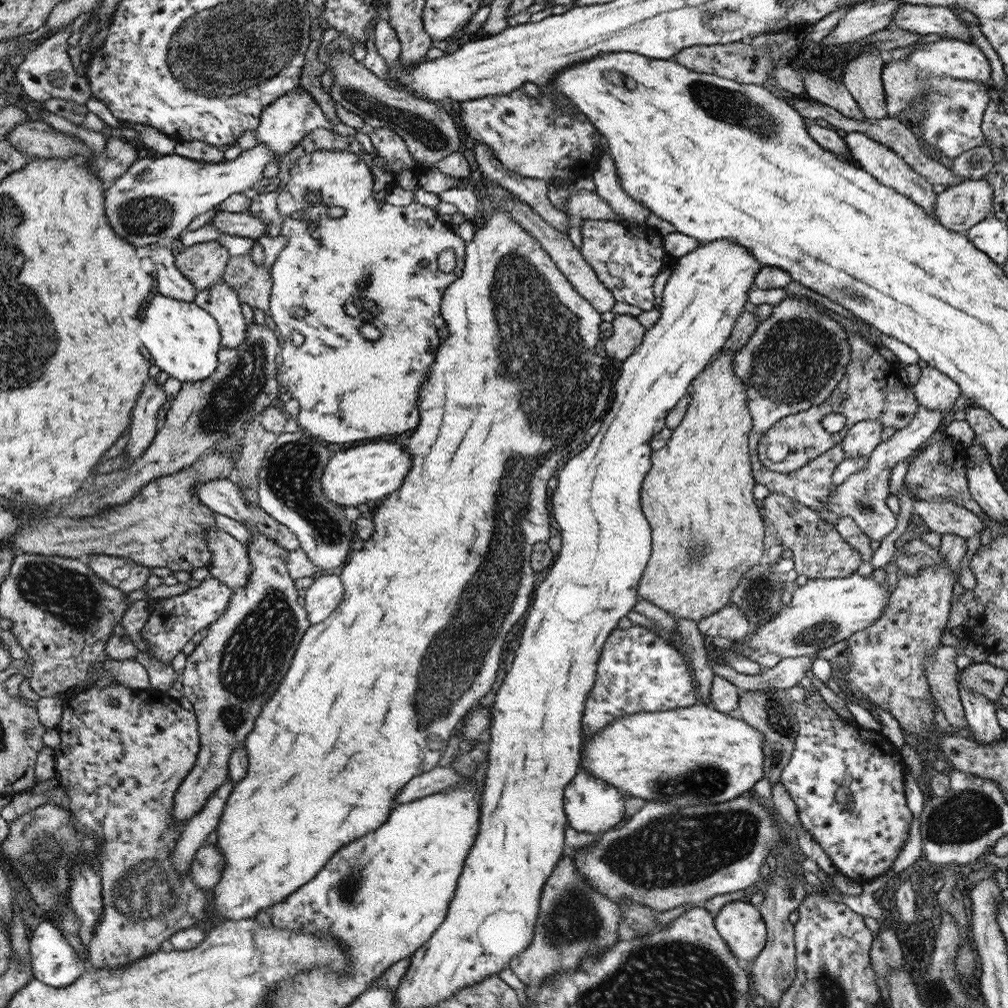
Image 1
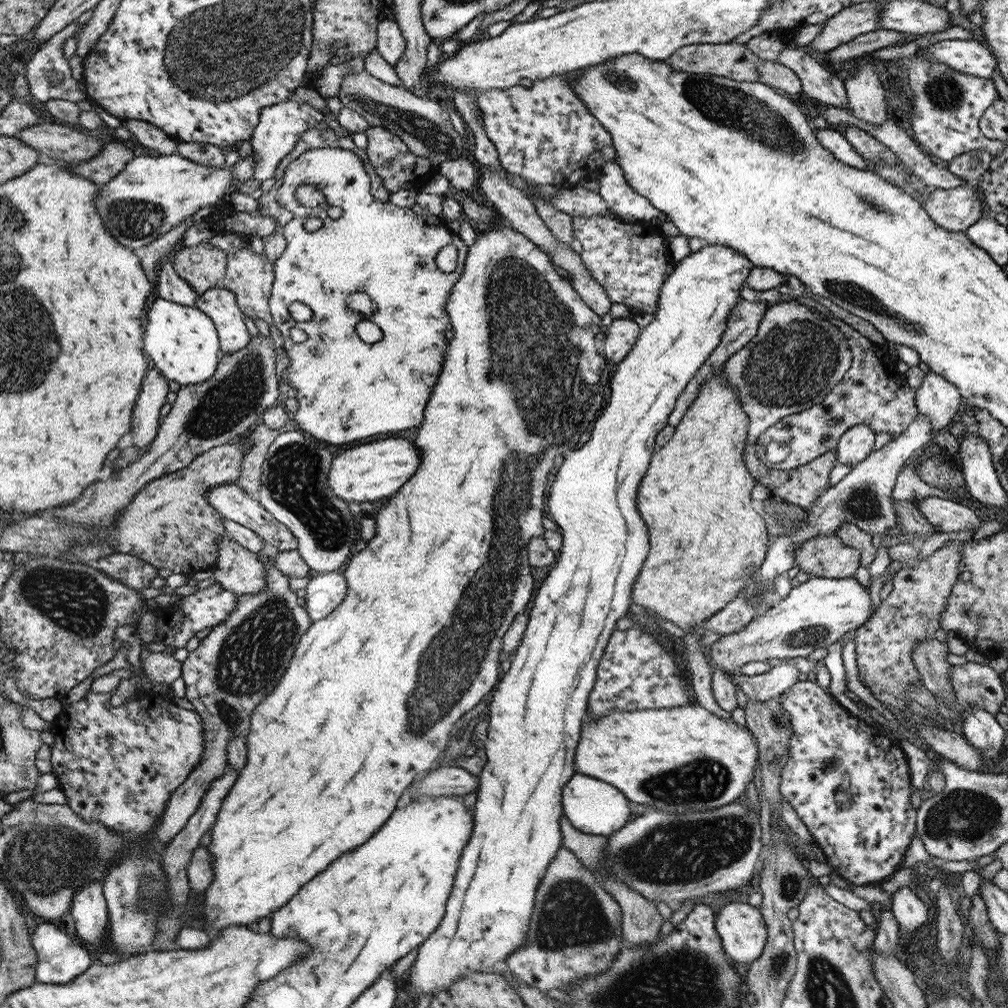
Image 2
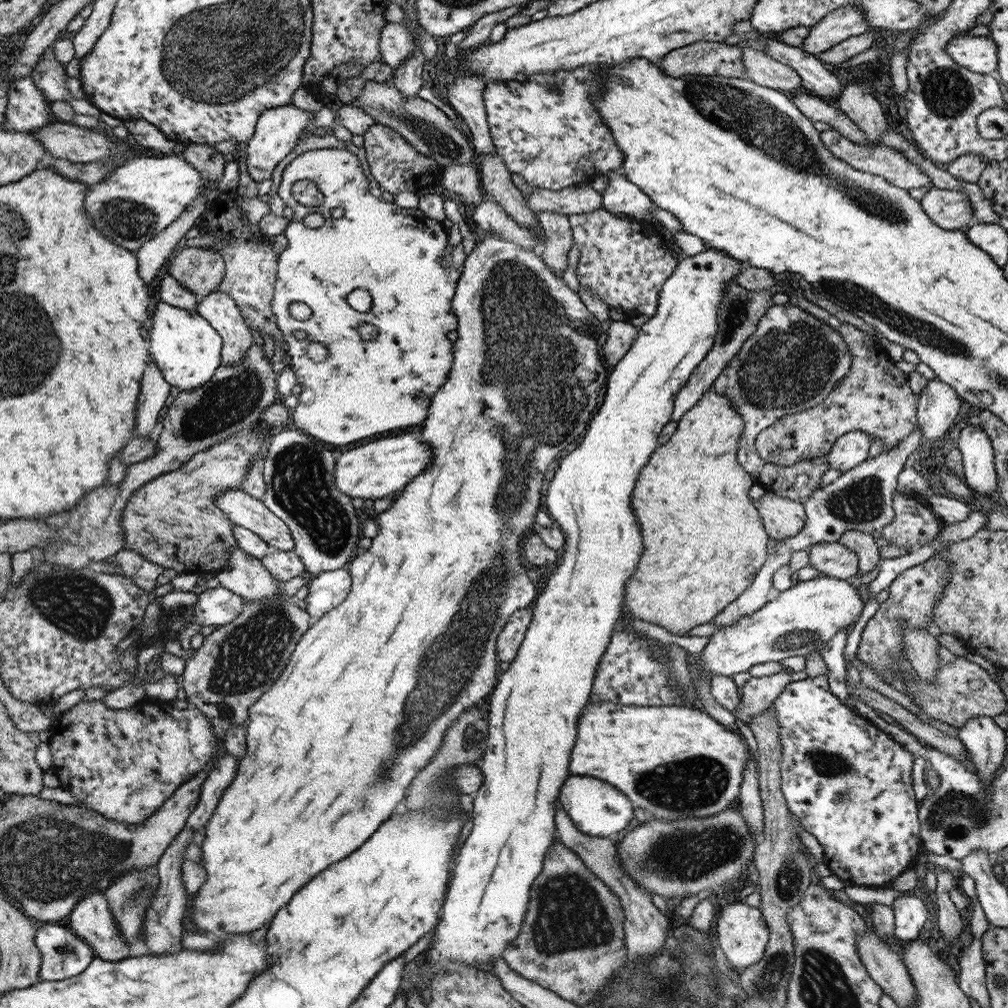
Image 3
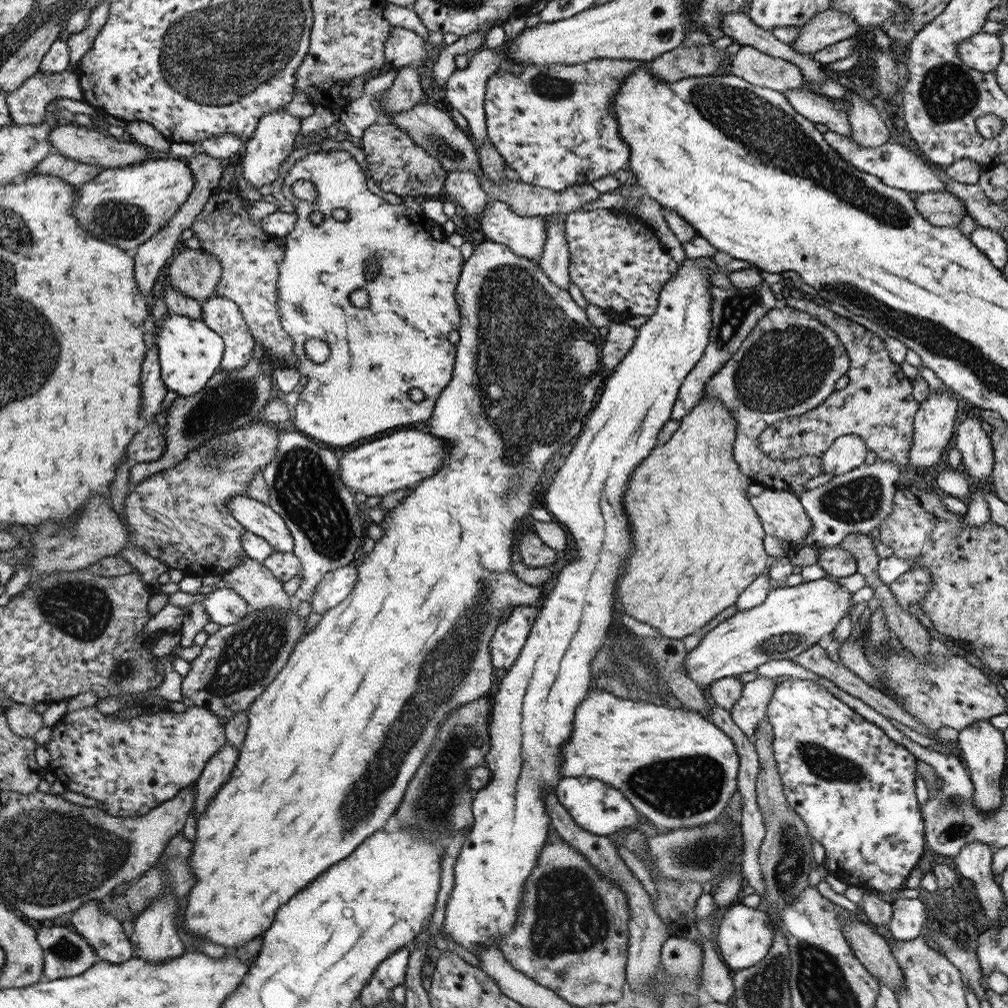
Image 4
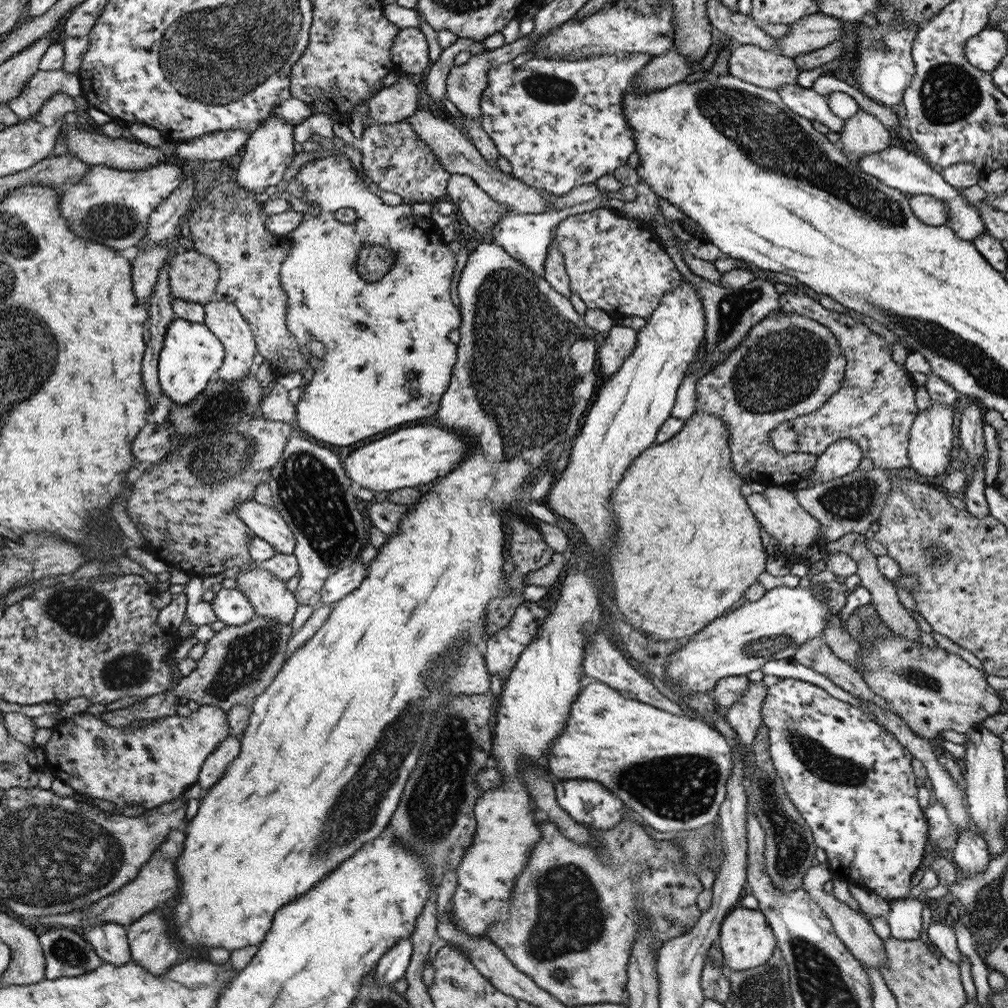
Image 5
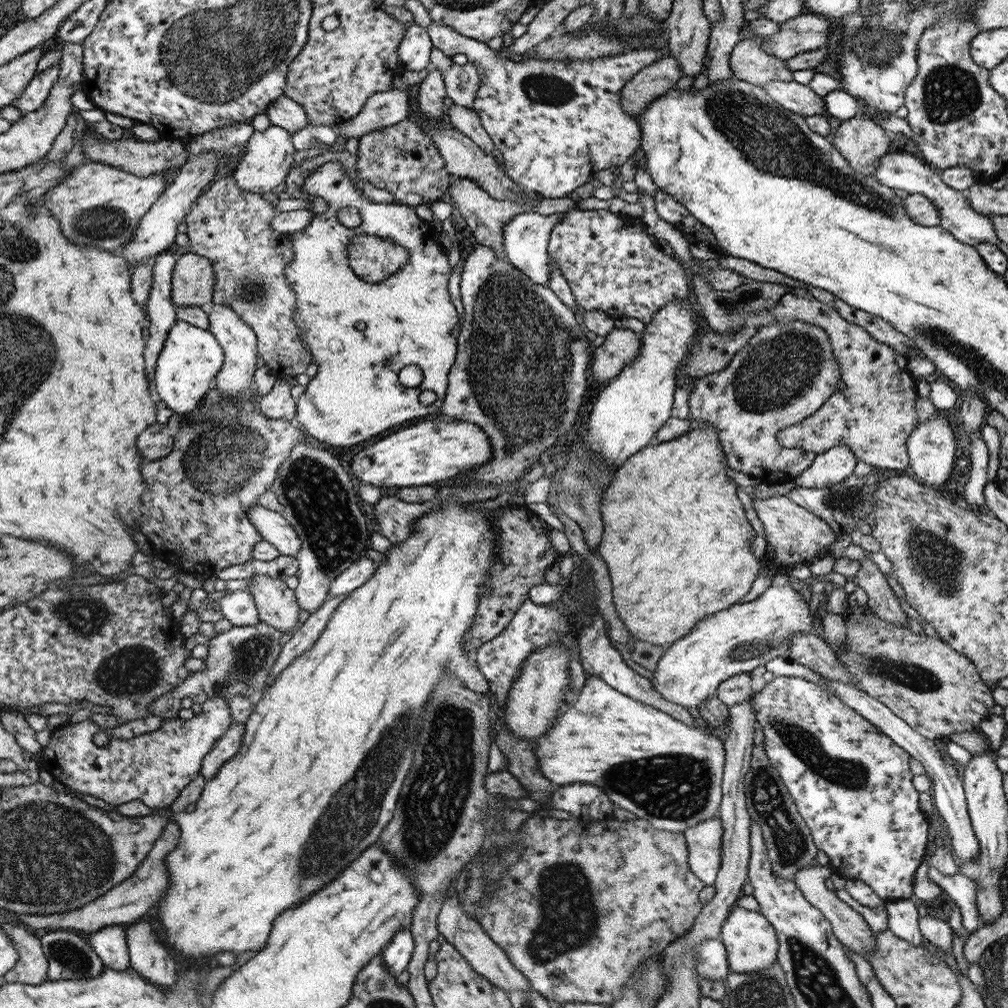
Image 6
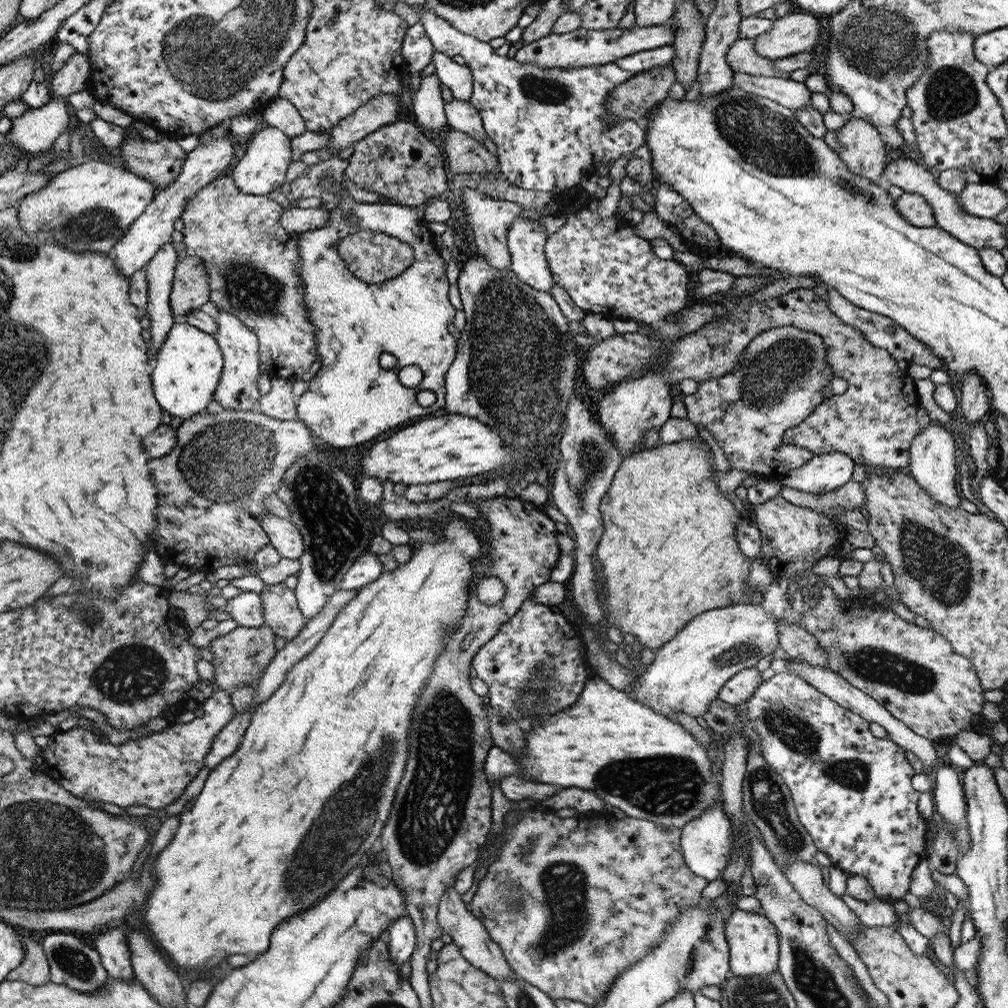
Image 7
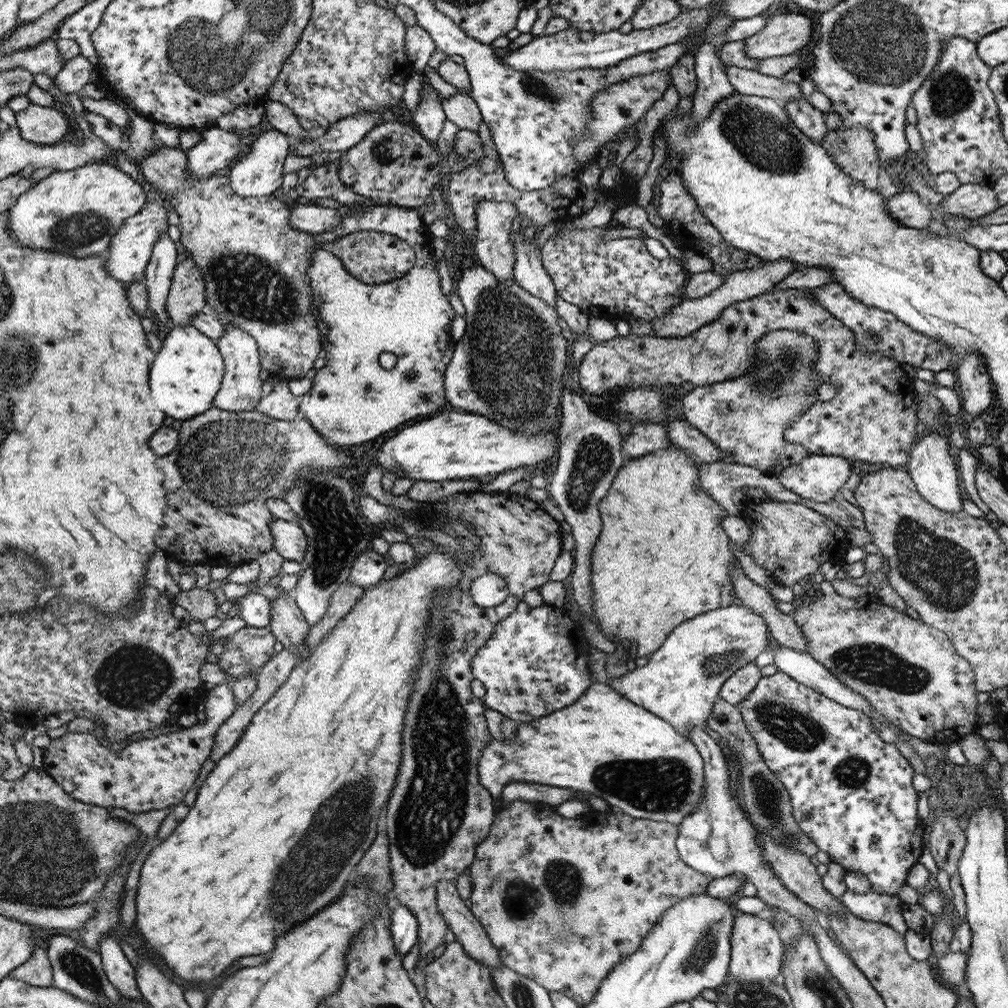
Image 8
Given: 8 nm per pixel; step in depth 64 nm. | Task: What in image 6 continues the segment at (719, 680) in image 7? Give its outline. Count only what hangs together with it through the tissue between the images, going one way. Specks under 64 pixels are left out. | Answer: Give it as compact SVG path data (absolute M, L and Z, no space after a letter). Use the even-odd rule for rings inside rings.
M776 574L770 587L761 596L747 603L736 603L730 608L706 615L700 619L690 633L682 635L682 638L671 643L658 660L652 679L652 687L664 700L672 704L680 704L686 709L697 709L708 696L714 697L716 690L724 680L736 674L752 672L754 668L765 665L776 657L789 656L790 638L796 631L814 632L812 623L816 619L816 613L811 613L810 602L806 602L803 594L796 592L790 586L791 577Z

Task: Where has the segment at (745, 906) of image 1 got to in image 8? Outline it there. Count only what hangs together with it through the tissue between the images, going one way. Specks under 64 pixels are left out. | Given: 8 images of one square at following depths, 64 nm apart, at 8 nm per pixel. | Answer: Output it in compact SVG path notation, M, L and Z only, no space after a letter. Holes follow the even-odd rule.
M736 912L730 944L729 972L735 980L745 984L763 984L770 980L774 981L780 975L780 966L784 957L782 933L774 928L767 916L758 917L754 914Z

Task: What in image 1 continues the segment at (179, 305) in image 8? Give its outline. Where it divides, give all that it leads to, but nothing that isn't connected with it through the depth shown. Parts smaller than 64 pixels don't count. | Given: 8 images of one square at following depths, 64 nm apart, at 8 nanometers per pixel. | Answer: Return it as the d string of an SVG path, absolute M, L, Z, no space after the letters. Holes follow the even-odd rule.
M217 241L204 242L180 251L175 256L175 266L201 291L221 281L230 258L228 250Z

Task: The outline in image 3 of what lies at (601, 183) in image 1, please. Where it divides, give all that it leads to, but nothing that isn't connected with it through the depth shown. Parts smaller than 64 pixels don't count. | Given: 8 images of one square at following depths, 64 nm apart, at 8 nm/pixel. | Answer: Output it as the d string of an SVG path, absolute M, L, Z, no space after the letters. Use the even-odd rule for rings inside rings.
M621 169L610 170L604 175L608 177L608 188L601 192L604 210L622 218L640 220L644 220L646 211L650 211L667 230L684 232L680 220L670 211L656 207L648 194L625 178Z

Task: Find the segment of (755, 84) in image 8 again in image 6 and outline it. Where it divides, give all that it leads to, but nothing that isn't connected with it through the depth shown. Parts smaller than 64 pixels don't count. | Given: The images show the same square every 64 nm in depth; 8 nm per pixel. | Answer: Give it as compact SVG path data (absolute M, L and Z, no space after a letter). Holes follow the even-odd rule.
M794 79L790 82L770 81L762 86L768 96L772 96L776 102L788 110L802 116L822 115L830 117L822 96L814 93L808 85L800 84Z

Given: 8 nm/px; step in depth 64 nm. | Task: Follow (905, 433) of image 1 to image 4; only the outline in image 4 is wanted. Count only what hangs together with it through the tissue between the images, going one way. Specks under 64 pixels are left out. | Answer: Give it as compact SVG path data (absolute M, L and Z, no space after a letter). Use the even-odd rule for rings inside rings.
M877 460L868 465L863 463L846 472L836 475L816 488L799 493L799 500L810 521L812 529L800 546L837 546L848 534L867 535L886 519L893 508L893 498L898 489L900 464Z

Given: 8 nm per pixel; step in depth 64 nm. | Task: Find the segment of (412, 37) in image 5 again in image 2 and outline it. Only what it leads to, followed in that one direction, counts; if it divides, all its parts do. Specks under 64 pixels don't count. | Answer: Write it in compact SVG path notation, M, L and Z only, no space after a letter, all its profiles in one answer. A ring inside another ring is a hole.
M384 18L378 25L376 49L388 64L394 66L406 50L406 41L396 20Z

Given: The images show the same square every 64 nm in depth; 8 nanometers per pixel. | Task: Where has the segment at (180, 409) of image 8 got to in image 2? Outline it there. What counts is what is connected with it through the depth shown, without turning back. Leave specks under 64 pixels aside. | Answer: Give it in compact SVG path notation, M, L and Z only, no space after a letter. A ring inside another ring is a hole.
M156 299L148 314L148 332L146 332L146 346L150 346L150 358L154 360L153 366L167 380L178 382L181 387L208 382L220 365L221 339L217 332L217 326L210 316L198 310L198 308L180 305L163 299Z

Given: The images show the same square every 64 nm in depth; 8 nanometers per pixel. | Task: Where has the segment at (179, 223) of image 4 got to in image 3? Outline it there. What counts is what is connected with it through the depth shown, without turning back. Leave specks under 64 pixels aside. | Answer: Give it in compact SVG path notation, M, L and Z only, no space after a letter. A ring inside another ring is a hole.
M186 144L186 150L180 155L190 162L204 180L219 180L222 178L226 160L222 154L218 154L212 145ZM204 189L204 193L200 193L194 199L194 202L188 205L186 212L182 213L178 220L174 221L174 224L168 225L156 238L142 244L141 249L137 250L138 273L146 282L146 286L150 286L156 280L156 276L160 274L162 266L172 256L176 245L182 238L185 238L185 234L192 226L199 223L200 217L204 215L205 208L208 205L204 194L206 194L206 189Z

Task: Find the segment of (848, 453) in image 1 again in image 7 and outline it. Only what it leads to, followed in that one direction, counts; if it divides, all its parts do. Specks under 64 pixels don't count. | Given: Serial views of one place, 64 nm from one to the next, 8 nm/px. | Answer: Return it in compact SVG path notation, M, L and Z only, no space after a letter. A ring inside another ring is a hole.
M842 452L814 455L810 461L790 470L780 480L784 487L796 488L810 494L824 494L836 490L852 479L855 462Z

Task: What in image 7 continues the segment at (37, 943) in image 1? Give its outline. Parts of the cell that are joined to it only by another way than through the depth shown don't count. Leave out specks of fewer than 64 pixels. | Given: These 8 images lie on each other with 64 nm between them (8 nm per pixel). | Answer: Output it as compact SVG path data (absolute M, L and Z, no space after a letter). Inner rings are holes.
M53 932L40 939L49 962L51 982L68 986L78 992L100 991L109 981L109 974L103 967L99 952L82 943L72 932Z

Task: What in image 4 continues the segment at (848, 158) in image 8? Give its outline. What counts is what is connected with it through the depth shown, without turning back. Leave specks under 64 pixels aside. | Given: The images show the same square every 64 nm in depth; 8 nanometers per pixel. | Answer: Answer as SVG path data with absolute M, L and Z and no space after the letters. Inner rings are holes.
M855 91L844 95L850 101L848 120L852 135L848 136L860 148L878 148L891 141L890 131L884 124L876 106Z

